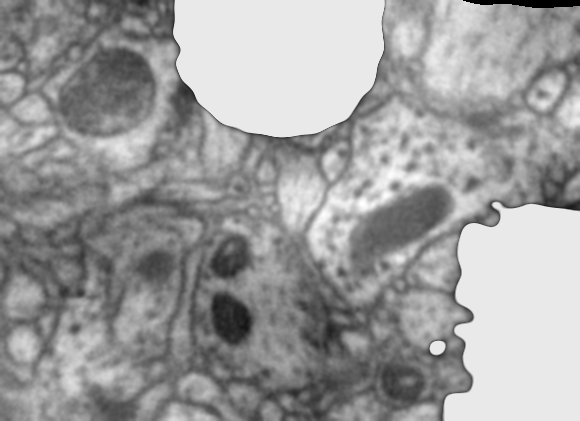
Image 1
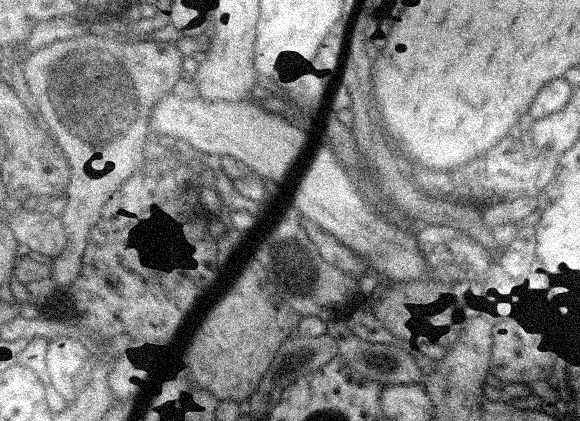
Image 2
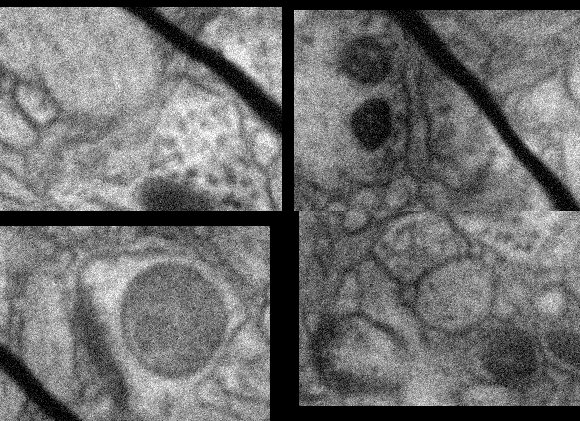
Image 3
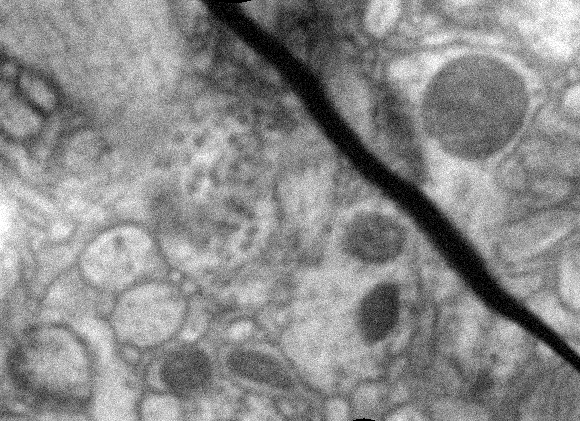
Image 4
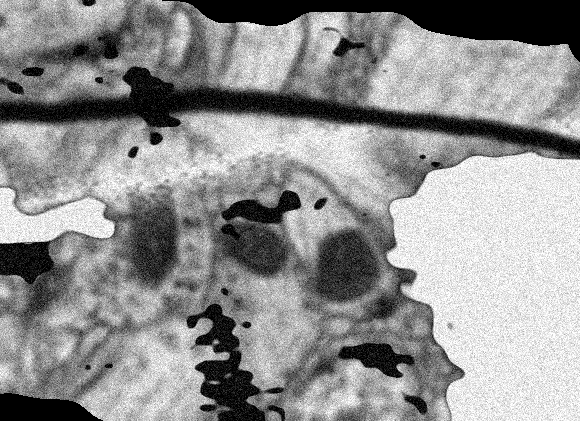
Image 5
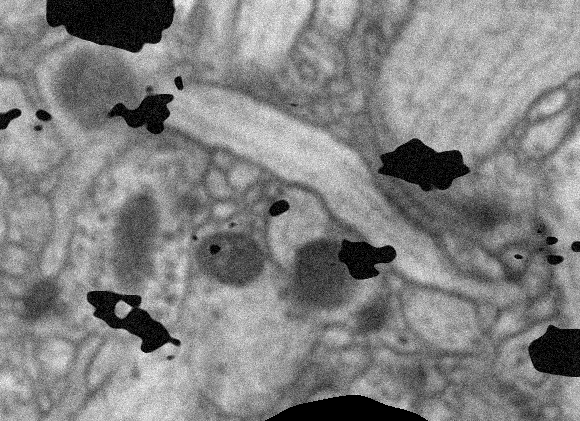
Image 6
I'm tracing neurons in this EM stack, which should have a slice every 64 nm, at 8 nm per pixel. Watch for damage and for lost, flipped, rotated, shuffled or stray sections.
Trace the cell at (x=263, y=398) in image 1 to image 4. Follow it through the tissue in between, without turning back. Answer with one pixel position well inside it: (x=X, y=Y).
(x=366, y=400)

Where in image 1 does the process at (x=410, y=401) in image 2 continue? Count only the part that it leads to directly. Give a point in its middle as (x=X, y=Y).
(x=424, y=420)

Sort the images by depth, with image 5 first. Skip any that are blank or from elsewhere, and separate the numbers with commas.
5, 6, 2, 4, 3, 1

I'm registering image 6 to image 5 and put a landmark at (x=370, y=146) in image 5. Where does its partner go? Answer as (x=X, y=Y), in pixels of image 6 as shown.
(x=364, y=174)

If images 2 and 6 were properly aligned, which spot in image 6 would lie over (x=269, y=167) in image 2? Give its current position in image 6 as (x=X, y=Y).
(x=258, y=154)

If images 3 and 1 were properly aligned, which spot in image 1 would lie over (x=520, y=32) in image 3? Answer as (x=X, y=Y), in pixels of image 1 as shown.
(x=50, y=219)

